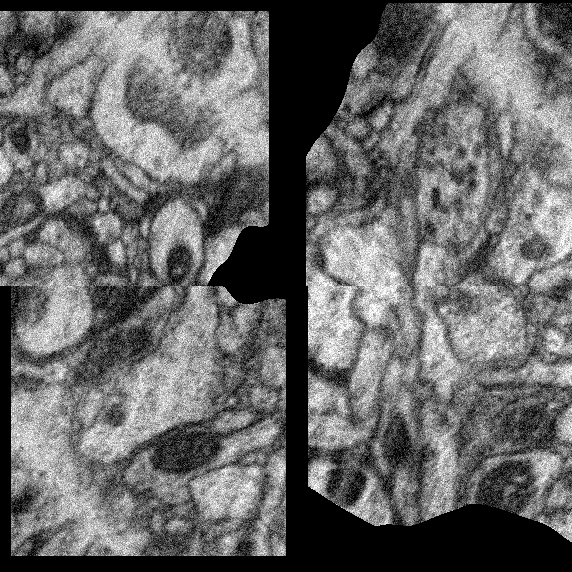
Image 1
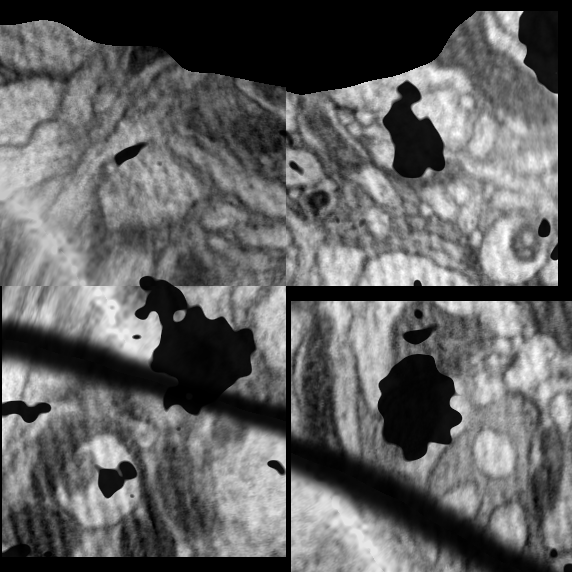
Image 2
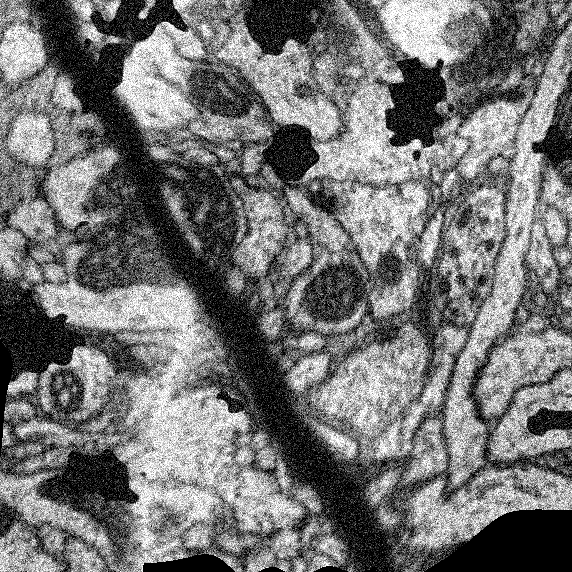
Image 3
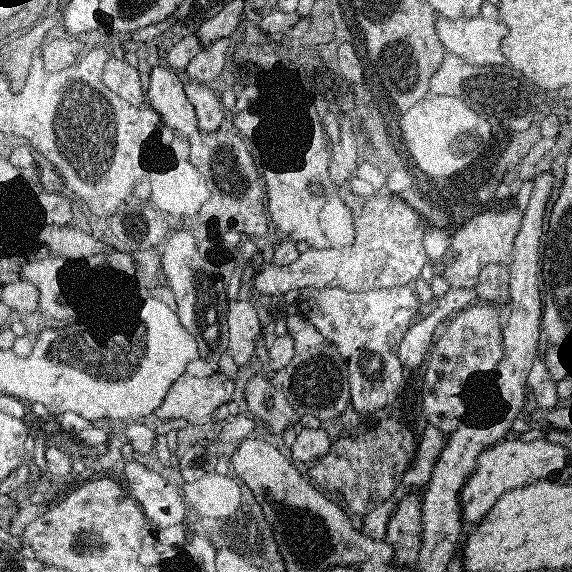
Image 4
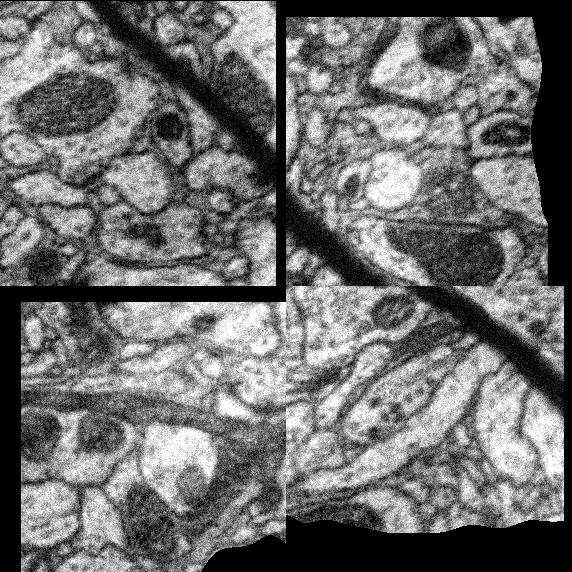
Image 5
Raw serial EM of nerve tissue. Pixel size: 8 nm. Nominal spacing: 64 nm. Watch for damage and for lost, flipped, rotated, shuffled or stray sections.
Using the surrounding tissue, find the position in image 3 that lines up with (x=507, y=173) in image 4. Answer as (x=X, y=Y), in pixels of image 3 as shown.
(x=517, y=64)

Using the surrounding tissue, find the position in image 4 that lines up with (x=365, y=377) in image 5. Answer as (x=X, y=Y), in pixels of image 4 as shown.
(x=431, y=337)

